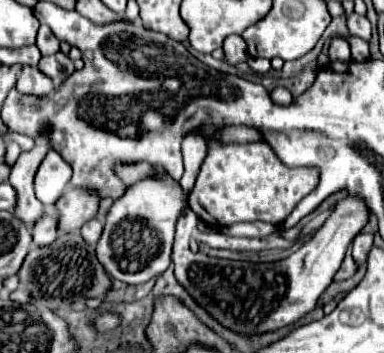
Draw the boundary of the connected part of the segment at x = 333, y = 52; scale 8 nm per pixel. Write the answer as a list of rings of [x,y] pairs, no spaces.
[[[334,38],[330,42],[330,48],[328,48],[328,54],[330,54],[330,60],[340,60],[340,62],[348,62],[350,60],[350,44],[344,40],[344,38]]]

